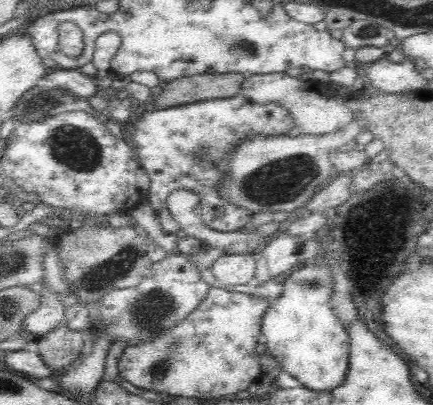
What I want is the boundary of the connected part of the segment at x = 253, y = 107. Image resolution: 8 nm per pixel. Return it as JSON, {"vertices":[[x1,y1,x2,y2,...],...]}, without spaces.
{"vertices":[[233,96,233,98,215,98,213,100,201,100,189,104,181,104,173,108,147,108,145,114,137,115,137,124,133,128,131,140,135,144,135,153,138,163,143,167,151,177,151,186,144,195,147,201,157,211,160,223,165,232,180,234,180,228,175,224,172,214,168,211,167,197,176,190,187,189,193,191,199,197,201,219,206,225,211,226,213,230,221,232,233,232,239,230,251,220,253,212,231,204,222,194,220,188,226,179,228,171,228,162,230,156,237,152,239,144,245,140,251,140,255,136,289,136,291,129,295,127,291,115,287,109,281,105,268,104,259,105,251,103,247,98]]}

